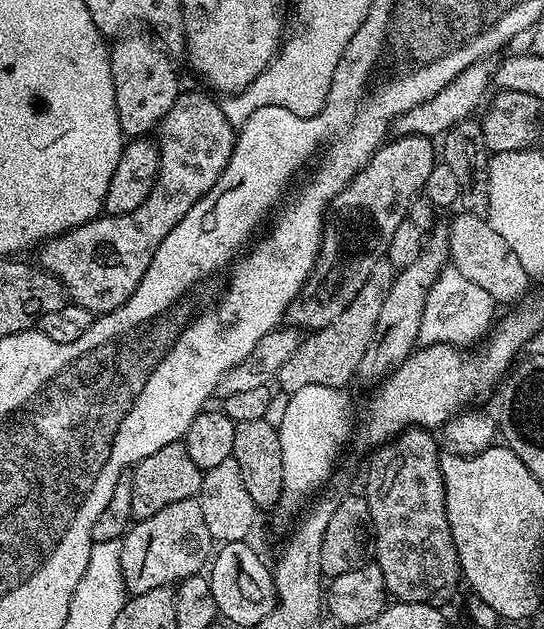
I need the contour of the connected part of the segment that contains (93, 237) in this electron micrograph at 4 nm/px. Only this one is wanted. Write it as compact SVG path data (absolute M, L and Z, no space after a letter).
M182 91L155 129L159 170L151 194L131 214L100 215L83 226L75 226L61 236L40 245L40 267L57 276L68 299L88 312L114 312L135 294L151 258L163 238L179 226L181 219L215 186L219 174L233 156L235 125L227 122L220 103L212 95Z

